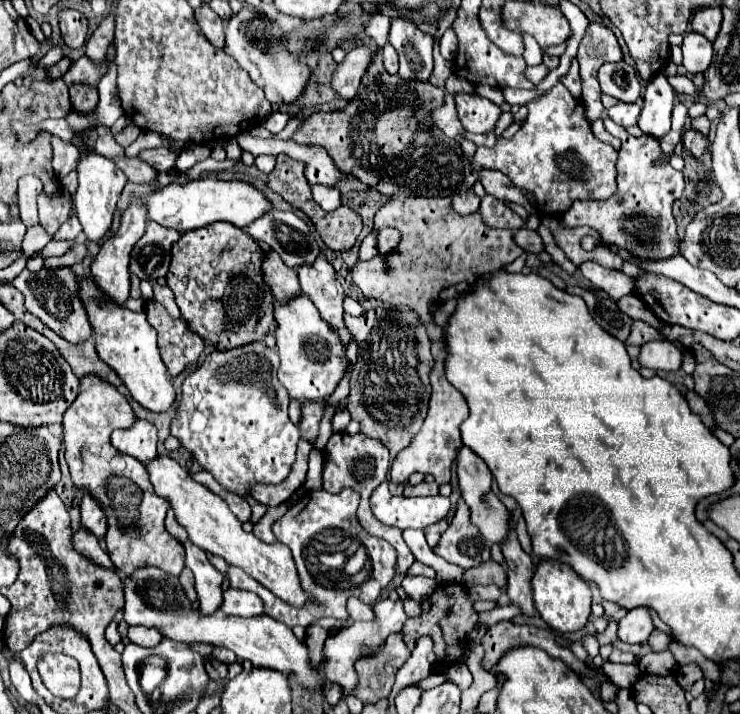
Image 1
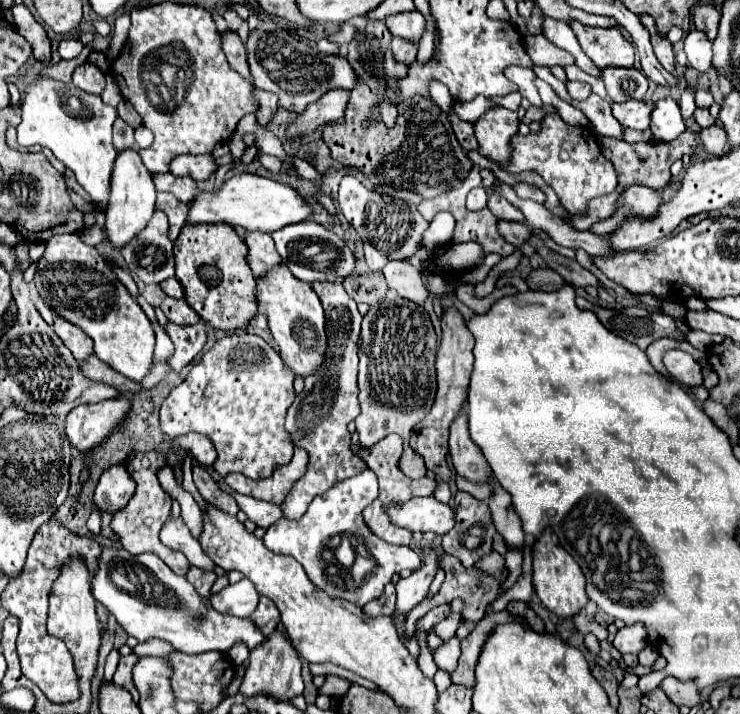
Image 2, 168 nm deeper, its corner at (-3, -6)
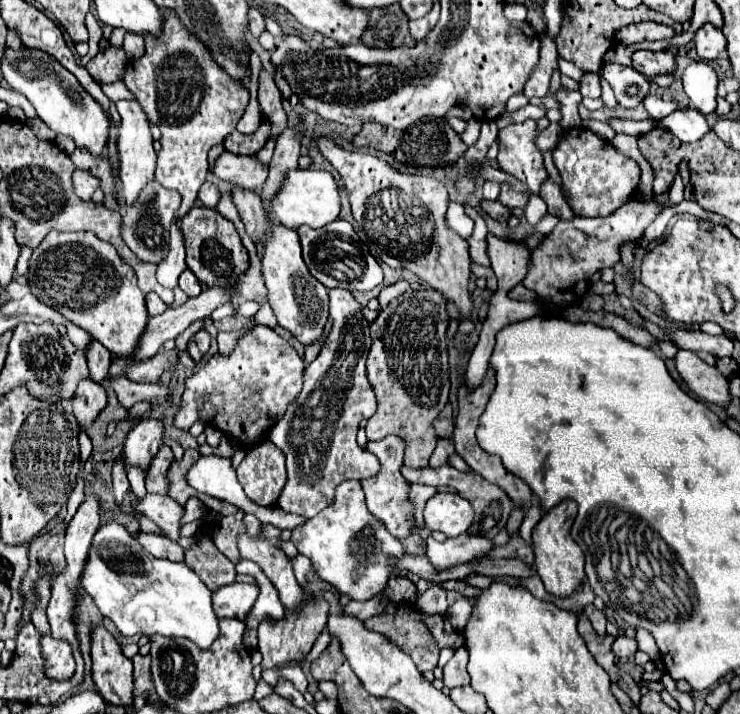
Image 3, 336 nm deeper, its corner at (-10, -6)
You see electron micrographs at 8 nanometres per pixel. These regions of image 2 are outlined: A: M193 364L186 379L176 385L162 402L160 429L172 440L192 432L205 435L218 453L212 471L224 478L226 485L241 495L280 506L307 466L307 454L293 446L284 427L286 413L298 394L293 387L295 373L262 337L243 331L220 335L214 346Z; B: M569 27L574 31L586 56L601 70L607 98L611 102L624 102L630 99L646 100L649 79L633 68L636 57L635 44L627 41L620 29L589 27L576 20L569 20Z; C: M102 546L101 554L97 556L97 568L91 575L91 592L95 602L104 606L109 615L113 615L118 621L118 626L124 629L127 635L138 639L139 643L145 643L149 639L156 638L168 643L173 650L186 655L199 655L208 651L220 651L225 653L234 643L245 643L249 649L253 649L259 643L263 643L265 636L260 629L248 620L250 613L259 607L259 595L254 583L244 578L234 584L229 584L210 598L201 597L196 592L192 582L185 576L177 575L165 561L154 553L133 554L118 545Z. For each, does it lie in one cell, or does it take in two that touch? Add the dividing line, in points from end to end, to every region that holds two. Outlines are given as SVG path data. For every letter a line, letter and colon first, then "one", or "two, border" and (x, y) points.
A: two, border (295, 448), (287, 462), (264, 478), (254, 479), (240, 472), (231, 472), (222, 477)
B: two, border (632, 68), (608, 65), (600, 69)
C: two, border (209, 598), (209, 602), (220, 612), (246, 618)

